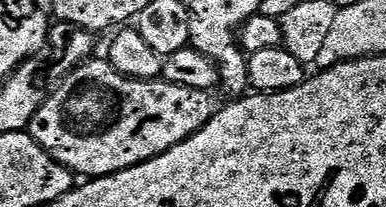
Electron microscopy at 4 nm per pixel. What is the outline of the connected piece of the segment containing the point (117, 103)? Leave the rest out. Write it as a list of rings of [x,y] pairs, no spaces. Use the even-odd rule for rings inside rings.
[[[91,58],[67,72],[28,129],[53,160],[79,177],[111,176],[148,162],[194,136],[216,111],[210,92],[176,86],[161,78],[133,80],[114,69],[109,59],[98,59]]]

